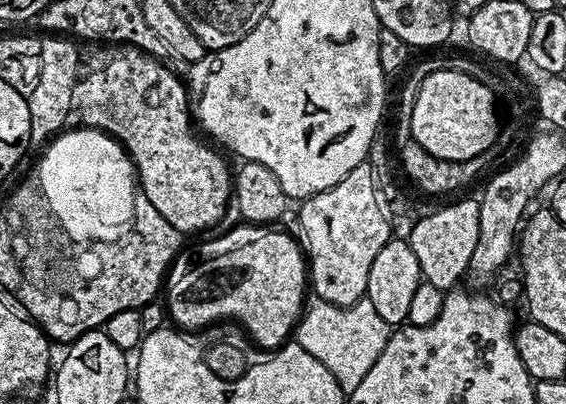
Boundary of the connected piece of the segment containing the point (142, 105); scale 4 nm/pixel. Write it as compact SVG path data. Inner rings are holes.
M105 47L102 53L97 53L93 57L93 61L97 65L93 65L89 70L84 70L83 76L78 80L75 91L71 91L71 111L69 112L68 124L73 127L84 127L86 129L99 129L109 134L118 142L129 154L133 161L133 168L136 170L136 180L139 182L140 192L143 194L144 200L147 202L154 214L167 219L167 223L171 223L171 227L175 227L182 235L189 233L197 233L200 229L209 229L221 216L225 213L225 204L228 206L231 201L231 169L225 166L225 161L216 153L216 148L208 149L199 138L193 134L194 126L191 124L191 98L187 92L186 86L183 84L182 78L178 74L167 71L167 67L163 67L160 61L156 61L154 57L144 53L142 49L134 49L132 47Z

